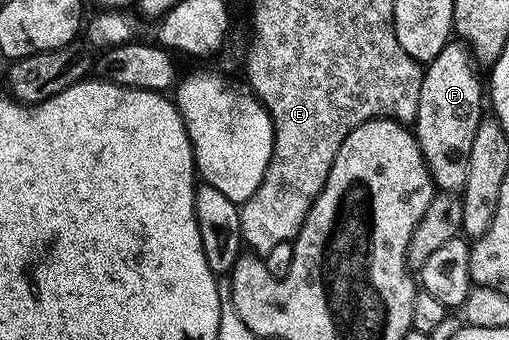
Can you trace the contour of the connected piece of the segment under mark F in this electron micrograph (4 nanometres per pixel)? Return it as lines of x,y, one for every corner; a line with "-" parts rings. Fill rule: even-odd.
451,40
446,43
444,48
440,48
440,56
436,56
431,62
425,63
422,71
422,83
420,84
420,108
416,112
416,116
413,120
412,130
418,139
418,147
421,148
423,154
426,155
426,164
430,167
430,174
434,177
435,183
443,191
446,192
458,192
466,184
466,177
468,176
468,152
472,152
472,136
476,132
476,128
482,123
484,117
484,82
478,79
475,63
472,61
472,55
470,53
469,46
461,40

